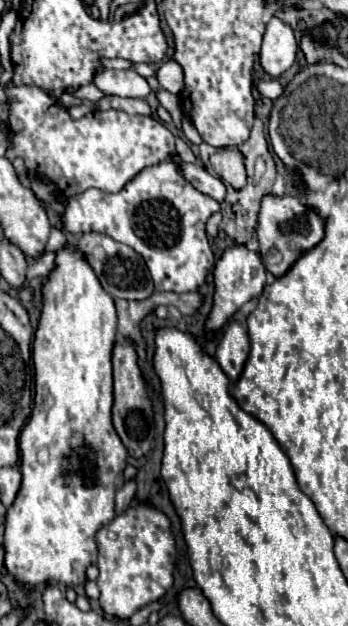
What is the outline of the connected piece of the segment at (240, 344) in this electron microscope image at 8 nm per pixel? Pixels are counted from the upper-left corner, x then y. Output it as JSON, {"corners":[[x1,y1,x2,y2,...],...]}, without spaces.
{"corners":[[232,320,216,348,216,362,220,364,222,372,230,378,230,382,236,382,240,378,248,352,250,352,248,332,238,320]]}

